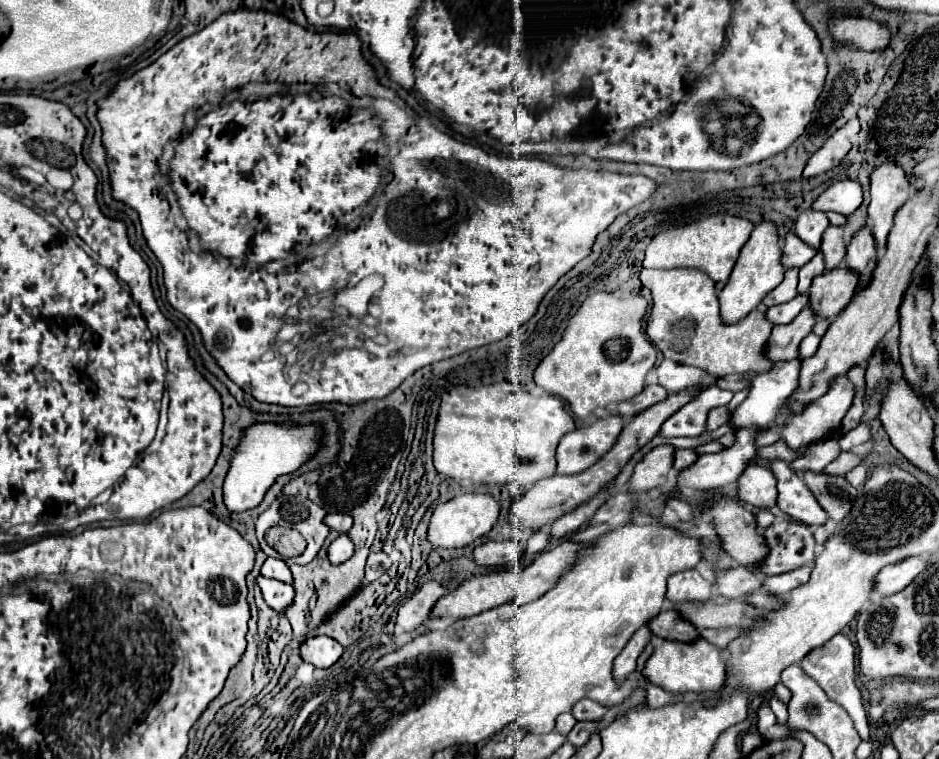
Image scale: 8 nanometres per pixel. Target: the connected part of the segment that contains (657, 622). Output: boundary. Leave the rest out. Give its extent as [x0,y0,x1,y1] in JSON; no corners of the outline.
[647,610,697,642]

